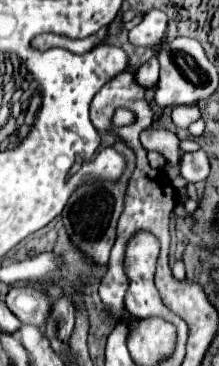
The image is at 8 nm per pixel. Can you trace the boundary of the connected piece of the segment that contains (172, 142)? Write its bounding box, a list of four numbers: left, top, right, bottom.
[140,130,180,180]

